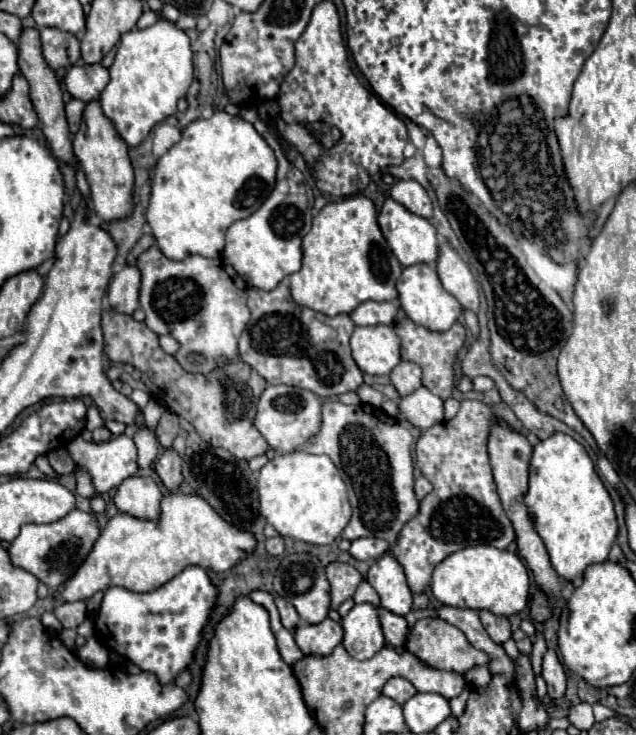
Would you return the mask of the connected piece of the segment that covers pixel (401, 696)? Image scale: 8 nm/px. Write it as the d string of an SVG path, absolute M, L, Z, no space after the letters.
M395 676L395 678L391 678L385 684L383 694L389 696L389 698L393 698L393 700L397 700L399 704L405 704L409 698L413 698L417 694L417 690L415 690L415 686L409 680L405 680L401 676Z

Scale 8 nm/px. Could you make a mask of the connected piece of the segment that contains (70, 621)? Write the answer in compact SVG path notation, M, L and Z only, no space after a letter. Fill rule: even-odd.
M61 602L55 606L53 614L59 618L63 628L77 628L87 618L85 602Z

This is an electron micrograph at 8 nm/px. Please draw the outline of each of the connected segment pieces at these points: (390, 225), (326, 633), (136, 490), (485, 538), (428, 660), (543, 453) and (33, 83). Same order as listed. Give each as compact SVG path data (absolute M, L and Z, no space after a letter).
M387 198L381 212L379 212L379 226L385 234L385 240L389 242L393 254L401 262L401 266L413 266L413 264L433 264L439 256L439 242L435 226L429 224L429 220L411 214L405 206L395 202L393 198Z
M331 618L319 624L301 624L295 630L295 642L305 656L329 656L343 642L343 626Z
M131 476L127 478L115 494L115 506L119 512L141 518L141 520L157 520L161 516L161 490L147 476Z
M463 400L455 418L425 430L415 446L417 468L433 484L433 492L421 500L417 518L405 524L391 550L407 574L413 594L423 594L431 582L435 566L449 554L475 544L489 544L505 550L505 544L515 540L511 522L497 496L487 454L489 428L495 420L497 416L487 404L479 400Z
M441 618L419 620L411 628L411 634L409 634L405 648L411 654L415 654L421 662L425 662L425 664L429 664L431 668L437 668L437 670L453 670L457 674L465 674L469 668L485 664L485 654L481 654L481 650L473 650L473 646L465 638L465 634L461 630L457 630L455 626L451 626L449 622L441 620Z
M553 434L533 448L525 504L561 578L573 582L583 576L587 566L607 560L619 524L613 500L599 480L593 460L577 440L567 434Z
M25 28L23 34L21 34L21 40L19 40L19 70L21 74L27 78L29 86L31 86L31 100L33 100L33 106L35 106L35 112L39 116L39 122L41 122L41 130L47 138L47 144L49 144L49 150L51 154L63 162L63 164L71 164L75 166L75 154L73 154L73 144L71 144L71 132L69 132L69 126L67 126L67 118L65 118L65 104L63 104L63 98L61 98L61 88L59 88L59 82L55 78L55 72L47 66L47 62L43 60L43 54L41 54L41 40L39 40L39 32L33 30L33 28Z

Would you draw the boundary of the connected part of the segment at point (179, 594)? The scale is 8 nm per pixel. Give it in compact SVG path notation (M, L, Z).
M187 566L161 588L145 594L111 586L105 590L95 618L95 636L141 670L157 674L161 684L169 684L195 660L203 628L209 624L217 596L217 586L201 566Z

